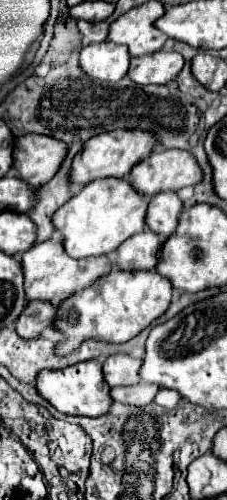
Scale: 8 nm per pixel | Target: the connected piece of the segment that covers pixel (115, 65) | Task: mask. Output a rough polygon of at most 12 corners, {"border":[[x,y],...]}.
{"border":[[113,41],[81,49],[81,69],[93,79],[119,81],[129,49]]}

